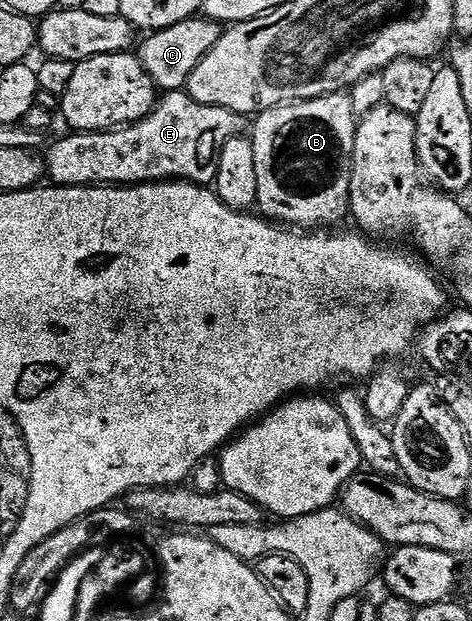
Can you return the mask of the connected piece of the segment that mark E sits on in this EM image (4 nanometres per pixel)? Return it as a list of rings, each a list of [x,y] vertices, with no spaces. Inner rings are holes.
[[[169,90],[157,101],[152,113],[141,122],[121,126],[114,130],[90,130],[68,132],[52,147],[47,147],[46,178],[54,186],[138,186],[146,182],[179,180],[192,182],[195,186],[211,187],[216,181],[218,156],[226,140],[241,133],[246,118],[226,108],[203,106],[192,99],[184,90]]]

